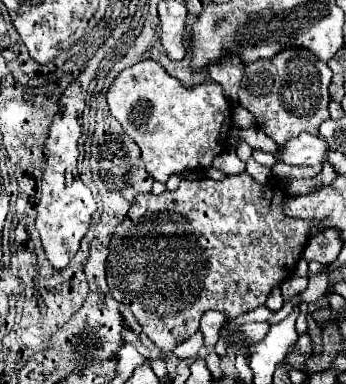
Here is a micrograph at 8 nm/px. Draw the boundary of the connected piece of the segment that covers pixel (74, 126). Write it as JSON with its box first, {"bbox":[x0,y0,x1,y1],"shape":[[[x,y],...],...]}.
{"bbox":[36,31,116,269],"shape":[[[112,31],[110,37],[101,46],[100,52],[94,55],[86,64],[86,69],[80,73],[80,77],[64,91],[60,97],[60,111],[56,113],[52,125],[50,125],[50,137],[46,141],[48,149],[48,161],[46,161],[46,173],[42,181],[42,199],[38,205],[38,217],[36,217],[36,229],[42,239],[42,247],[46,251],[48,261],[56,269],[64,269],[70,259],[76,255],[80,247],[80,239],[86,235],[86,231],[92,225],[92,215],[96,213],[96,203],[90,193],[90,189],[82,183],[80,173],[76,169],[78,163],[78,137],[80,137],[80,117],[86,107],[86,89],[92,81],[94,67],[109,55],[116,47],[116,39],[112,37],[116,31]]]}

